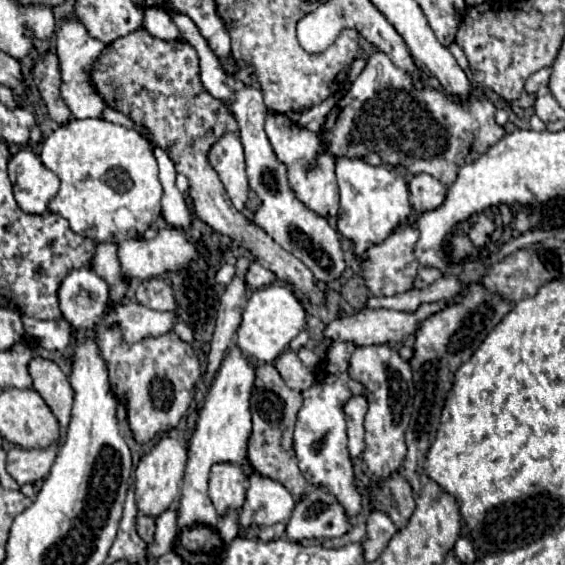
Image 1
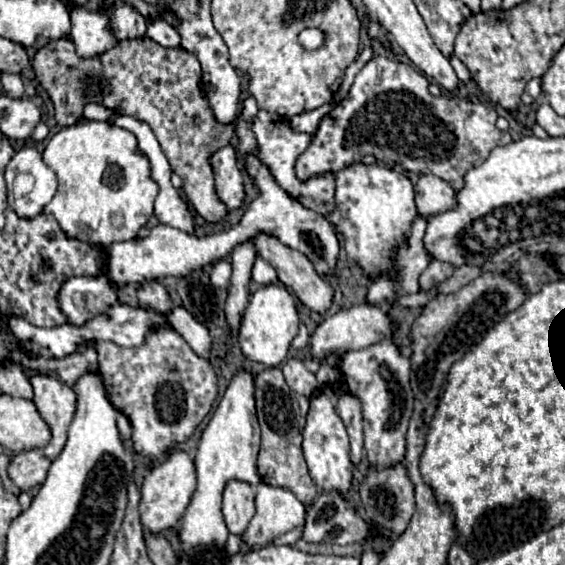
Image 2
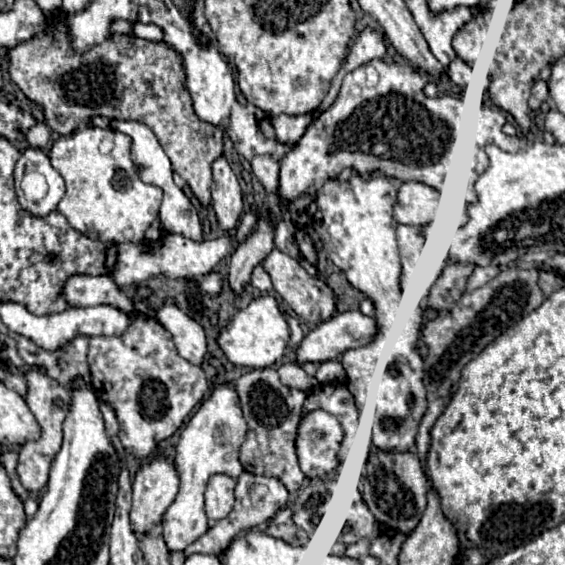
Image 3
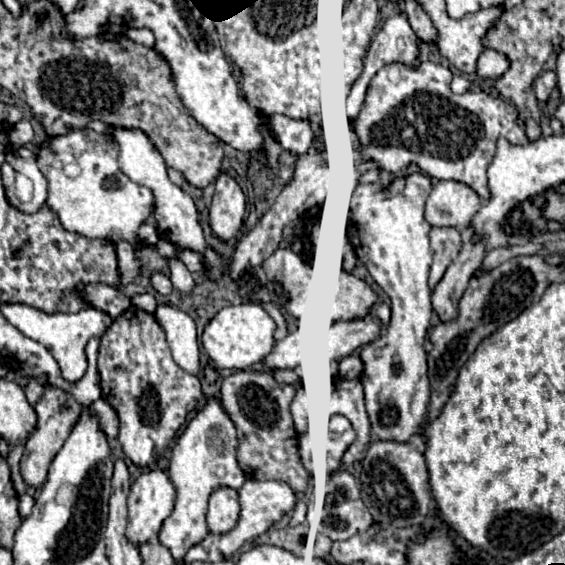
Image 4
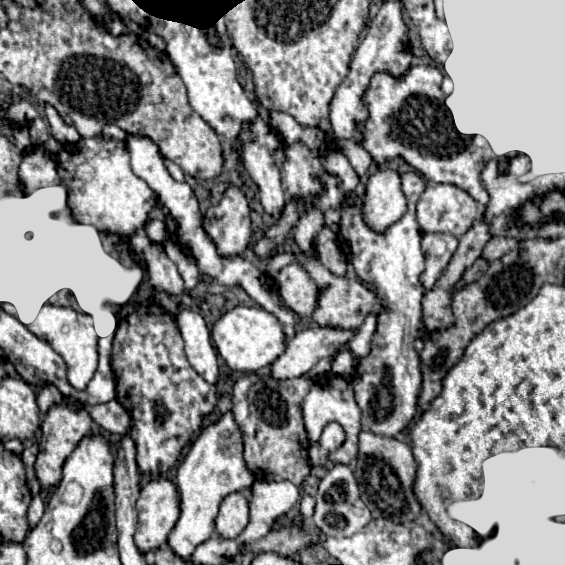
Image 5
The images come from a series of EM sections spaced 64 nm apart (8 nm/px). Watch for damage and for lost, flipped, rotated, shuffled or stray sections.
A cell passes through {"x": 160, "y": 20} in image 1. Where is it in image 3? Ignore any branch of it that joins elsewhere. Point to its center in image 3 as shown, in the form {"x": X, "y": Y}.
{"x": 151, "y": 32}

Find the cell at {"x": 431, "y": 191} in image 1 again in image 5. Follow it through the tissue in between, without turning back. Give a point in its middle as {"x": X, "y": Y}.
{"x": 442, "y": 209}

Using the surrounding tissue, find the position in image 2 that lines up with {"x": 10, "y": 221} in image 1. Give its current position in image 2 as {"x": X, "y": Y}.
{"x": 2, "y": 224}

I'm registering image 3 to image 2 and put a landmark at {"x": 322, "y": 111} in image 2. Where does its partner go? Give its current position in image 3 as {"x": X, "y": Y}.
{"x": 310, "y": 113}

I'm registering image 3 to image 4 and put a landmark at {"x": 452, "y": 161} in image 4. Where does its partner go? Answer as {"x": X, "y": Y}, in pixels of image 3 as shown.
{"x": 424, "y": 165}

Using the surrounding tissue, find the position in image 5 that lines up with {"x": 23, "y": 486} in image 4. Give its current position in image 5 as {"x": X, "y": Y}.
{"x": 32, "y": 486}

